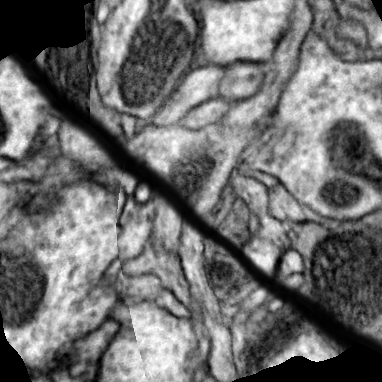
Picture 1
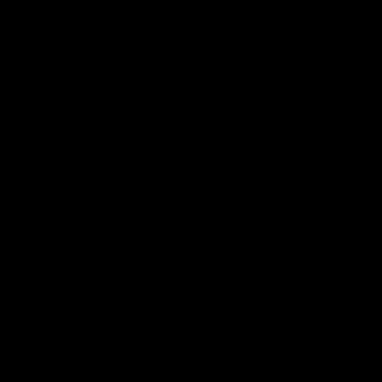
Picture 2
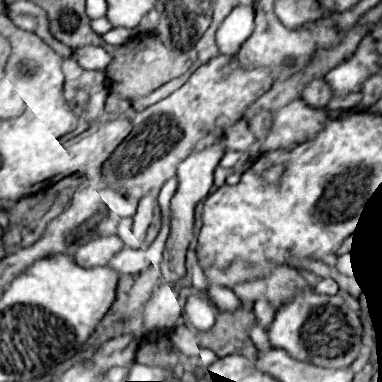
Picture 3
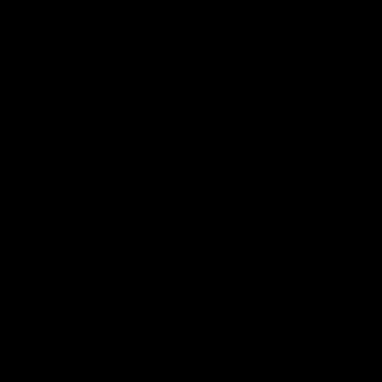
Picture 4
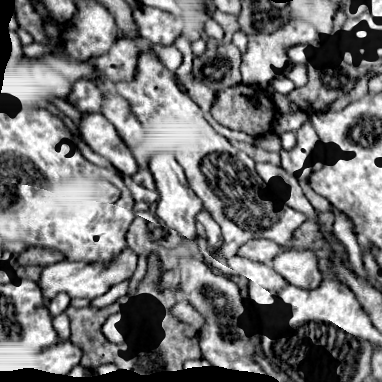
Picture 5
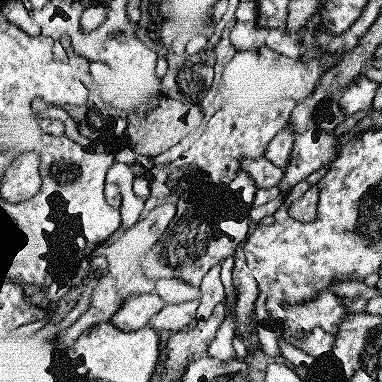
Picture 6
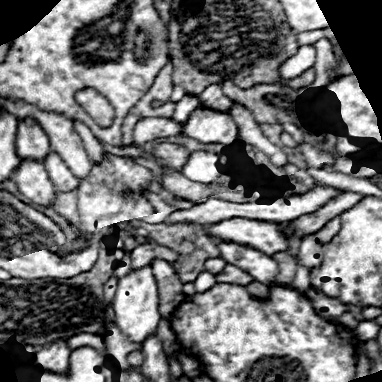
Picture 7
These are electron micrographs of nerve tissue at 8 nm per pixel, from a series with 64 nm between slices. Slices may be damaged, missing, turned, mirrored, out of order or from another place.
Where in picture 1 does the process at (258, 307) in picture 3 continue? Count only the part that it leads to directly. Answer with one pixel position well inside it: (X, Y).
(49, 127)

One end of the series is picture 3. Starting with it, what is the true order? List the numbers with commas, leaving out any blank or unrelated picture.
3, 6, 5, 1, 7

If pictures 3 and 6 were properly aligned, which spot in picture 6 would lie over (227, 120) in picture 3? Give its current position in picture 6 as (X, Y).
(251, 162)

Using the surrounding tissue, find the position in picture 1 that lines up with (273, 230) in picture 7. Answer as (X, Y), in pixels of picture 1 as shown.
(175, 252)

